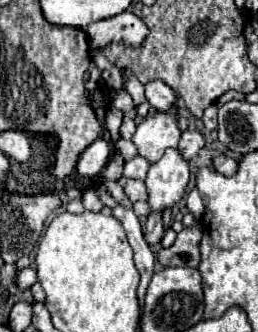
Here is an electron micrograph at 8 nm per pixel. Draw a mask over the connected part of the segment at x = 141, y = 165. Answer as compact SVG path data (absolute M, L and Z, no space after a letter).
M136 155L136 157L132 157L130 161L124 163L124 175L131 179L144 179L150 165L151 163L148 163L144 157Z

